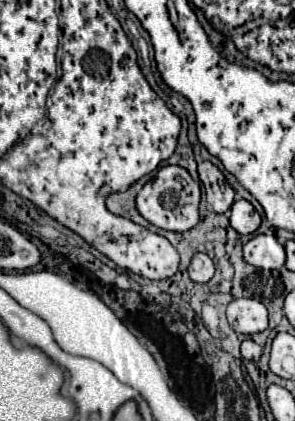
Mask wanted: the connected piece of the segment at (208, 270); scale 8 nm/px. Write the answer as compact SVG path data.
M196 253L192 257L192 263L188 267L188 275L192 281L196 283L206 283L212 279L214 275L214 263L206 253Z

